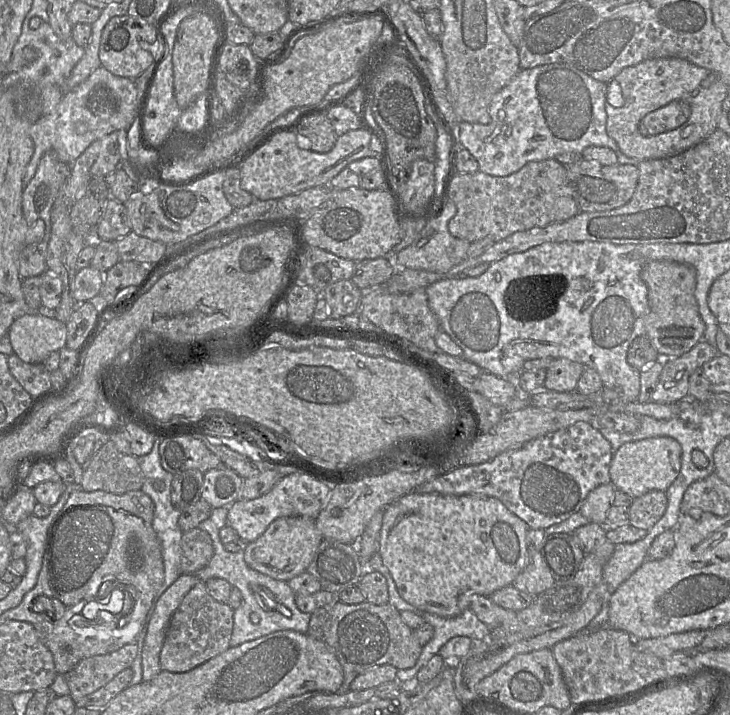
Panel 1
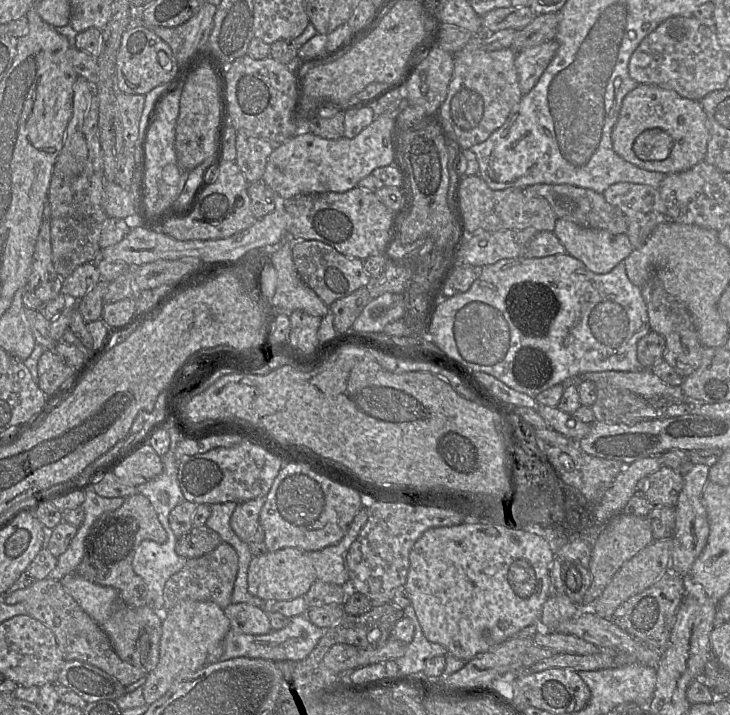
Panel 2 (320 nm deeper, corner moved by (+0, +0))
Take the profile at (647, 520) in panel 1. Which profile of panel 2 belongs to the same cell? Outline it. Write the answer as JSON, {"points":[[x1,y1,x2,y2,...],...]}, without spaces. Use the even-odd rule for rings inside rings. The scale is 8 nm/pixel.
{"points":[[662,466,649,477,645,498,653,505,675,506,683,488,683,475,668,466]]}

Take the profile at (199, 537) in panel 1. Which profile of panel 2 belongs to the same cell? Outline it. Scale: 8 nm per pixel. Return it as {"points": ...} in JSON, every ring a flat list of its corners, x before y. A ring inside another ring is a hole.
{"points":[[221,542,213,551,198,558,187,559,185,566,172,575,163,590,164,609,168,612,186,600,211,601,222,609,231,604,231,595,238,574,238,554,233,546]]}

